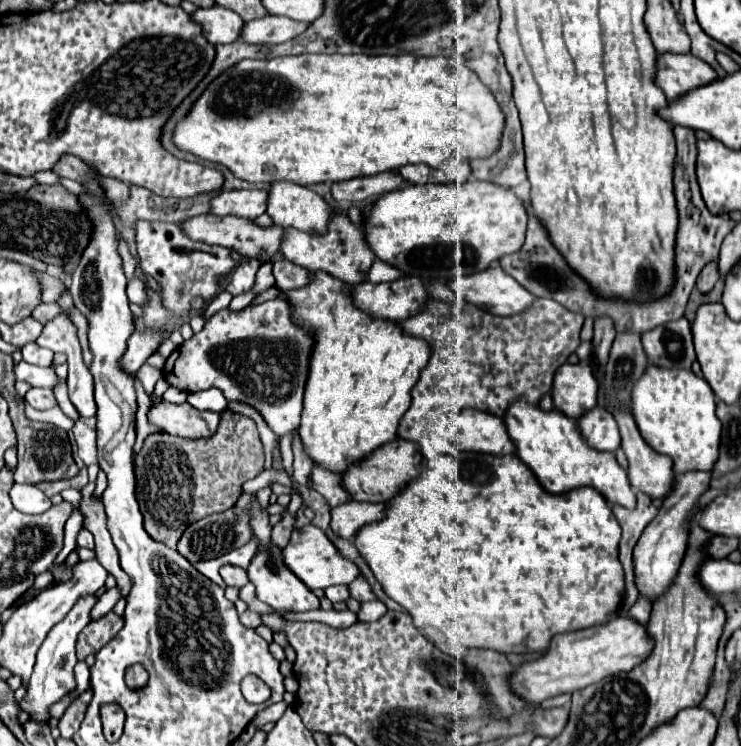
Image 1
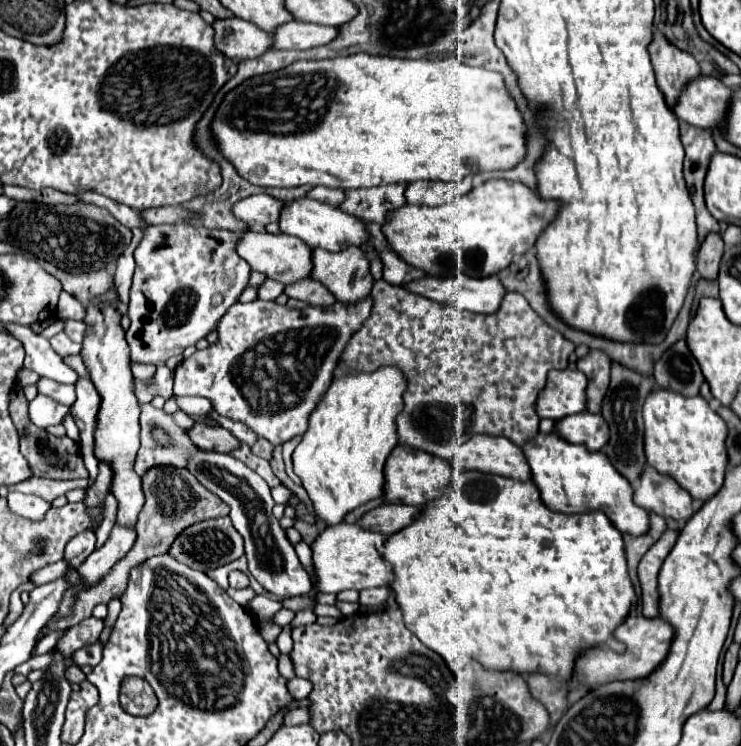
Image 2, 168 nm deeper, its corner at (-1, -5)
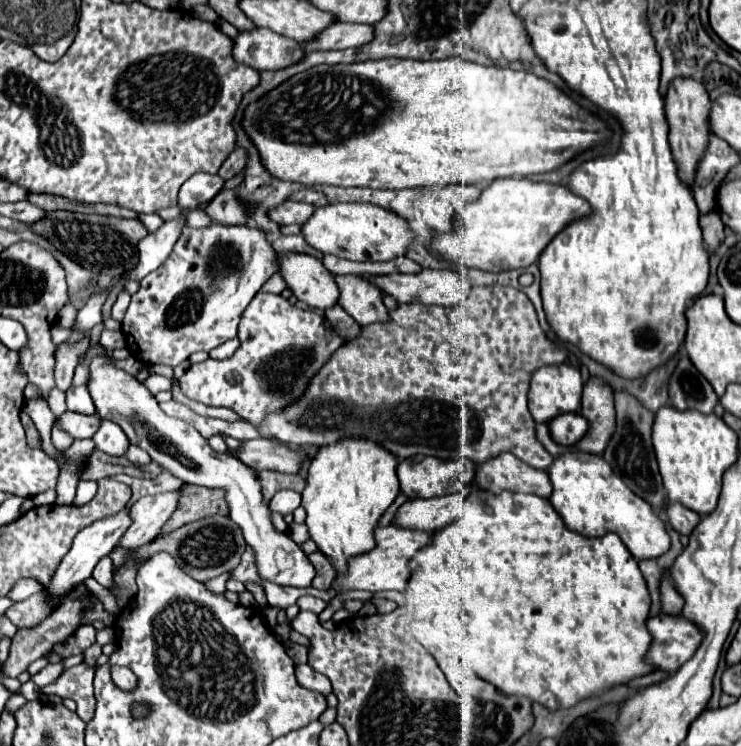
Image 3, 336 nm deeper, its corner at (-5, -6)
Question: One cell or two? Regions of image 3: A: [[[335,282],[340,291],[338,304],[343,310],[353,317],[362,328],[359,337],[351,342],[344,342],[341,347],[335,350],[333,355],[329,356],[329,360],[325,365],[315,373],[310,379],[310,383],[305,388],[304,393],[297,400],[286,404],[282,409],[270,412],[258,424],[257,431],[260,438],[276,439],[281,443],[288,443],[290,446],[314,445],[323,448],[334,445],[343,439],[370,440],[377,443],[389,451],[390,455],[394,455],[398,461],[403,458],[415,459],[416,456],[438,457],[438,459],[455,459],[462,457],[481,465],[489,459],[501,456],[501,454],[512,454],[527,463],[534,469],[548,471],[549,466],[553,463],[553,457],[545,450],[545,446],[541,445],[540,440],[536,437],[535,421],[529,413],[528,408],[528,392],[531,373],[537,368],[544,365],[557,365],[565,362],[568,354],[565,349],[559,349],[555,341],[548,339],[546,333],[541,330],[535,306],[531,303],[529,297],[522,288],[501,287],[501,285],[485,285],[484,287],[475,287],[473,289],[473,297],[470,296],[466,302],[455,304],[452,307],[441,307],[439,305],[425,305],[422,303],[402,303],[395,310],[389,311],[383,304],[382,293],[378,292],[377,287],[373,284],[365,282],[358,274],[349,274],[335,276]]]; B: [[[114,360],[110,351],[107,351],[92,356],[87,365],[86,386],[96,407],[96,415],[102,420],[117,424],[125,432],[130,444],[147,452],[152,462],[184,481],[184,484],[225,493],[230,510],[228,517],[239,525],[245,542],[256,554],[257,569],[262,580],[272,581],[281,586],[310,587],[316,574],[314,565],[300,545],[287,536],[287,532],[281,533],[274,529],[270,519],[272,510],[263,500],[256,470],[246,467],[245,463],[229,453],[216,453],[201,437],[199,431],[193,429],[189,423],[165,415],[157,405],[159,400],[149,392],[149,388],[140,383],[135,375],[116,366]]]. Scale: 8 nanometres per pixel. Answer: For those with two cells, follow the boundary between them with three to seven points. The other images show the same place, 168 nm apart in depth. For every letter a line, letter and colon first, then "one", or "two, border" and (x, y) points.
A: two, border (390, 311), (389, 318), (385, 322), (371, 323), (362, 328)
B: one

